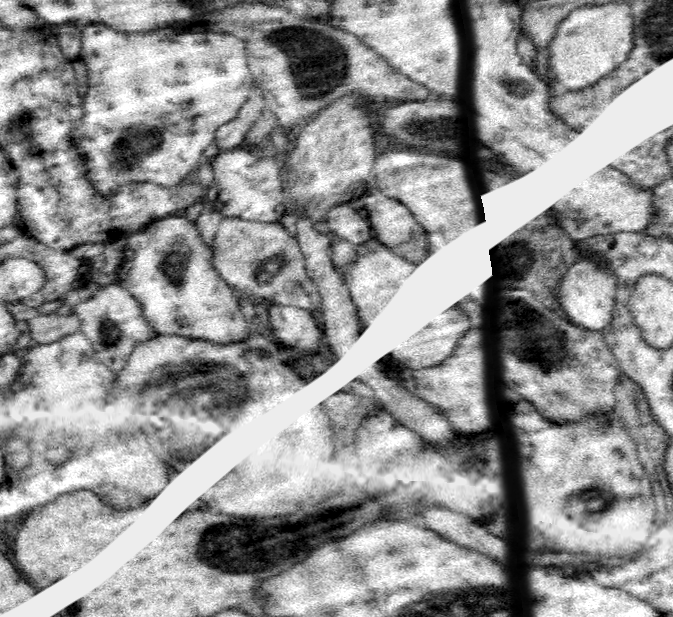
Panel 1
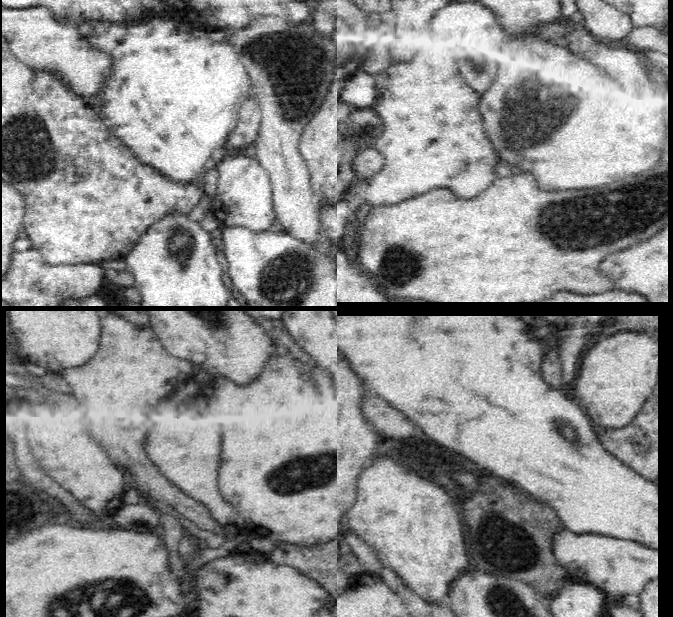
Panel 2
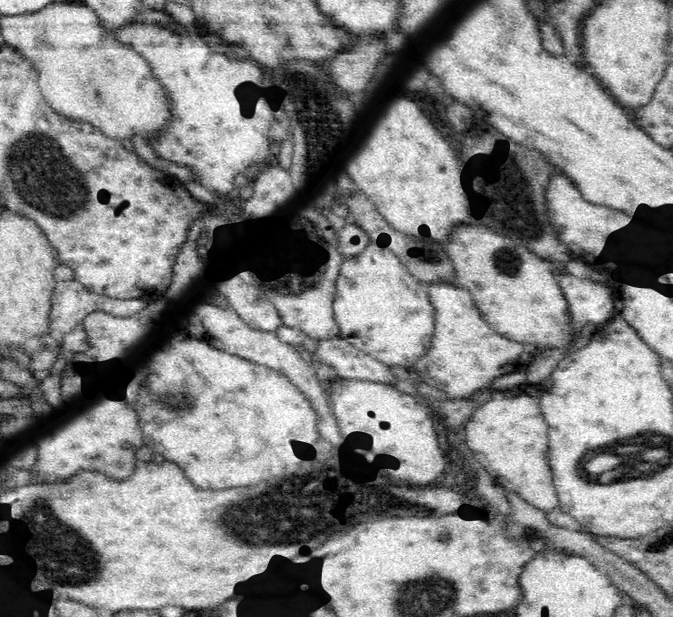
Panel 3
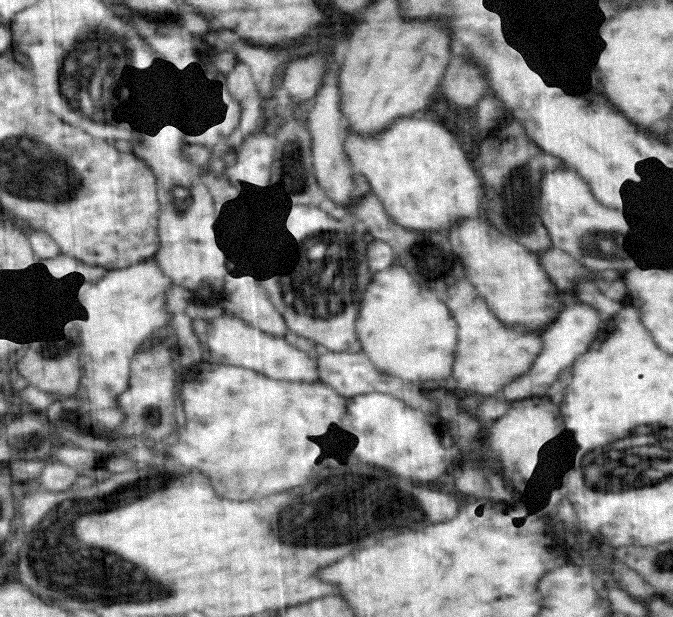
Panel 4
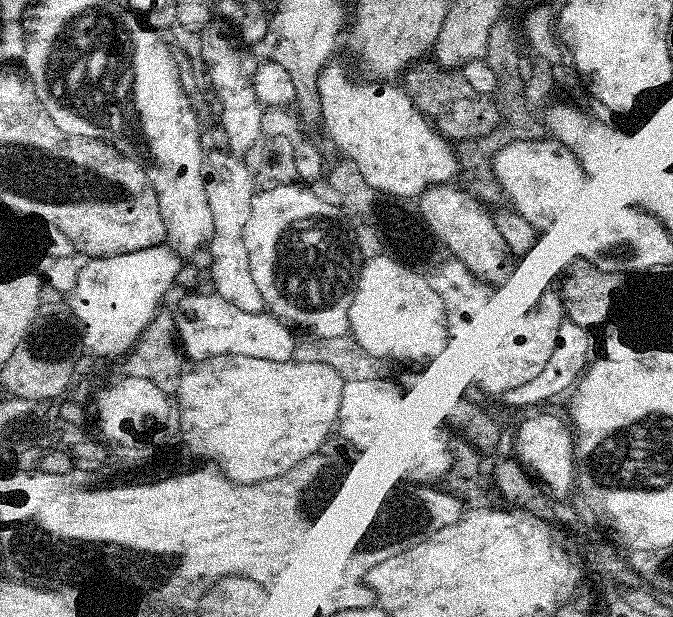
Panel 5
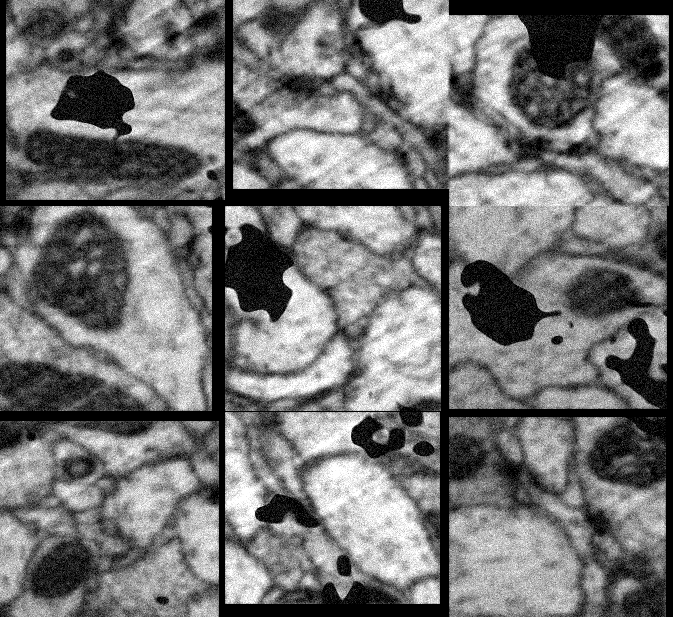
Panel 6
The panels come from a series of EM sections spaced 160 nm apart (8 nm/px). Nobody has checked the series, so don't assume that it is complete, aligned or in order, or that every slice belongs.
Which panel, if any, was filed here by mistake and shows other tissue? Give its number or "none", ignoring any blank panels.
none

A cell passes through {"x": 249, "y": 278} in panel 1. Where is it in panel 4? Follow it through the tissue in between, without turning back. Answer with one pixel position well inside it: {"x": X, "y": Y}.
{"x": 314, "y": 269}

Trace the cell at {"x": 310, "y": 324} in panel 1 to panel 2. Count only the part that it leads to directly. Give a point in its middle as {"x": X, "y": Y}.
{"x": 603, "y": 20}

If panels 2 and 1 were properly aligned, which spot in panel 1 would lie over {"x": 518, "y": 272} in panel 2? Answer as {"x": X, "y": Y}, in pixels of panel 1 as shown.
{"x": 199, "y": 593}

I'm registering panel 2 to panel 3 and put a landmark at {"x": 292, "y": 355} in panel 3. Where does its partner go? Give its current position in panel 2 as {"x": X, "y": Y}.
{"x": 630, "y": 56}

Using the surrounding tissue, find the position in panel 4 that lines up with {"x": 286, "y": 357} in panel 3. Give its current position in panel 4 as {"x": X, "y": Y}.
{"x": 302, "y": 374}

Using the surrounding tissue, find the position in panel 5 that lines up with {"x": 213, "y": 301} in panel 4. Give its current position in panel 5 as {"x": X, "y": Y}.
{"x": 203, "y": 293}

